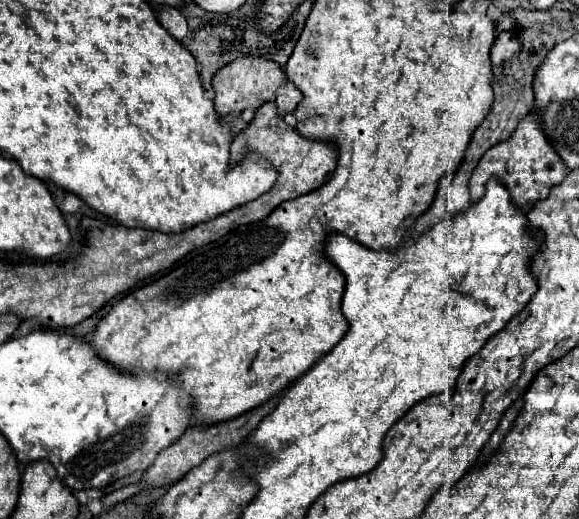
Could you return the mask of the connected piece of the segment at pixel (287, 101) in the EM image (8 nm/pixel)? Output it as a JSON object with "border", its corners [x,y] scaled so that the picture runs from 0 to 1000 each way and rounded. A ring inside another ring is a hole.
{"border":[[[420,110],[406,114],[402,121],[378,133],[368,148],[368,175],[371,175],[371,210],[382,225],[399,218],[416,218],[423,210],[444,210],[447,202],[472,195],[478,202],[482,225],[503,218],[513,198],[520,195],[520,175],[492,148],[485,129],[475,118],[451,114],[451,110]]]}

